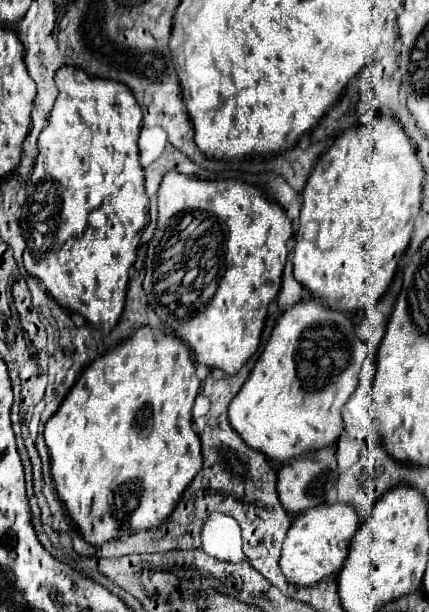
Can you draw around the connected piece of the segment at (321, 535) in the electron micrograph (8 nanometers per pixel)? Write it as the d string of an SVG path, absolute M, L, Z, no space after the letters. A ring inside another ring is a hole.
M346 503L318 505L300 513L292 523L292 527L288 529L282 545L280 569L286 581L296 587L310 587L314 583L320 583L322 579L336 577L350 551L350 541L356 529L358 529L358 515L354 507Z

